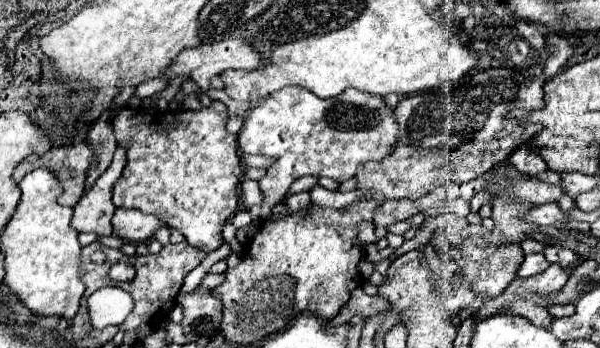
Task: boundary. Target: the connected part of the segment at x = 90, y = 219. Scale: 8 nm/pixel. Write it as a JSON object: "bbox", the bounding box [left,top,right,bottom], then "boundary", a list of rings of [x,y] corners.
{"bbox":[71,148,125,236],"boundary":[[[117,148],[111,166],[97,178],[93,188],[81,196],[77,206],[73,208],[71,228],[77,232],[93,232],[97,236],[109,236],[111,218],[115,214],[115,206],[111,202],[111,190],[115,180],[121,176],[125,168],[125,150]]]}

